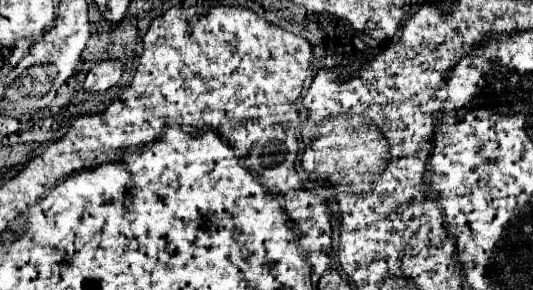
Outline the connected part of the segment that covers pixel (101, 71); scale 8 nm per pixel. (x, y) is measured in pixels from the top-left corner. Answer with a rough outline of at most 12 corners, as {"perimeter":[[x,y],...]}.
{"perimeter":[[119,59],[99,61],[85,79],[85,91],[103,93],[123,73]]}

